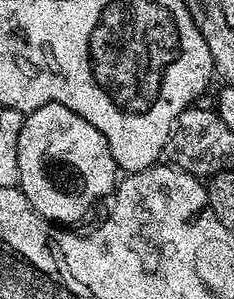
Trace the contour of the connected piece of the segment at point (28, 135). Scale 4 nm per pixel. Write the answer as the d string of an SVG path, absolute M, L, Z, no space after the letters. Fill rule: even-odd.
M45 104L23 119L18 161L22 193L30 204L38 204L38 208L46 212L46 219L58 216L58 220L74 220L74 216L78 216L78 212L82 212L82 208L94 200L94 196L102 200L102 192L106 192L106 188L115 188L120 176L120 169L112 158L112 150L104 134L100 134L92 122L80 118L80 114L68 110L68 106L63 104Z

